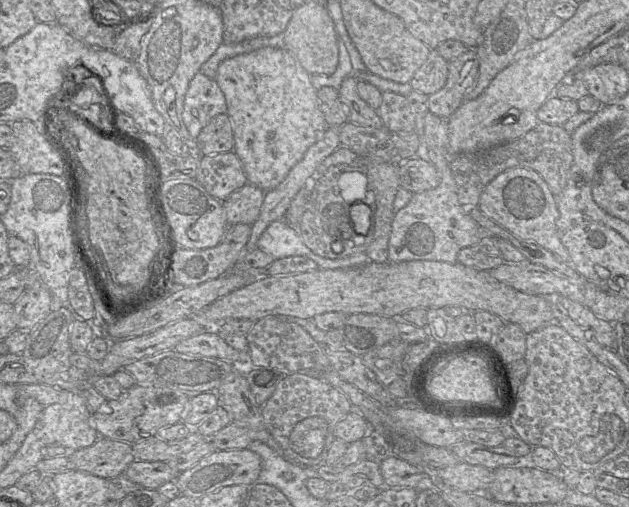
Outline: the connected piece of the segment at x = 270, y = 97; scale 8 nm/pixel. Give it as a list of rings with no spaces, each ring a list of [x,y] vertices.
[[[265,47],[239,54],[224,60],[218,67],[215,80],[225,95],[227,114],[232,121],[233,151],[243,165],[248,183],[264,191],[280,184],[307,149],[328,128],[318,105],[317,89],[312,85],[310,75],[285,47]]]

